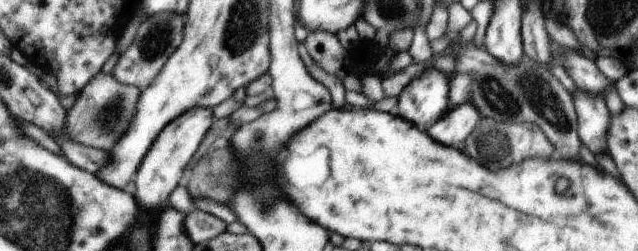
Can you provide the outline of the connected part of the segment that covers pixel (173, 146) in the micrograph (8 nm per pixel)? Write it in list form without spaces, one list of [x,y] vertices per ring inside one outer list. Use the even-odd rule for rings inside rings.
[[[193,107],[183,115],[169,122],[168,126],[157,135],[155,142],[149,149],[145,162],[137,172],[137,200],[147,212],[159,212],[167,206],[169,194],[179,186],[183,178],[183,170],[189,166],[193,156],[197,154],[203,138],[207,136],[209,128],[213,126],[213,108]]]

